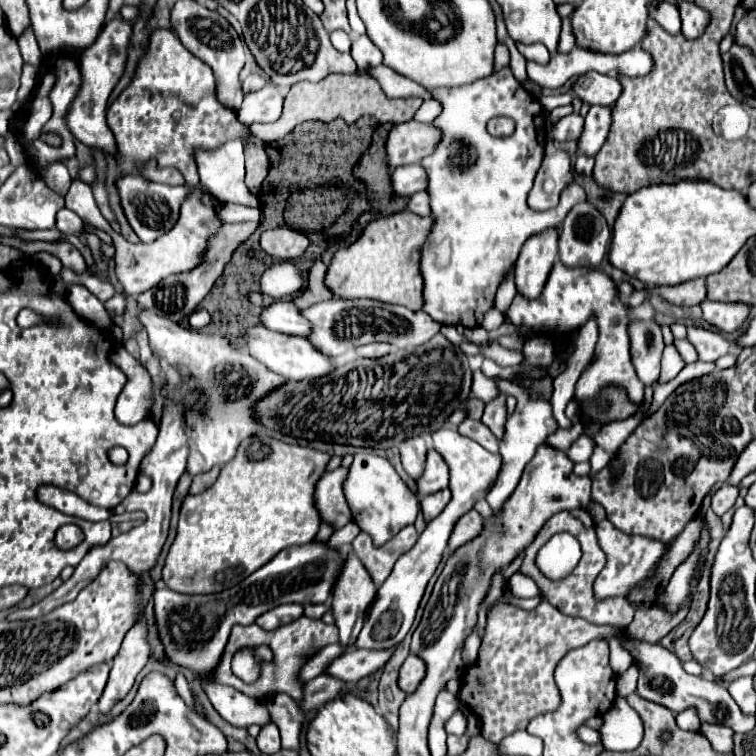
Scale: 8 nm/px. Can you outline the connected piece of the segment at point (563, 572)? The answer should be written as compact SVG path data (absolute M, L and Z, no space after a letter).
M570 533L553 535L542 546L536 557L536 565L552 580L565 579L581 559L581 546Z

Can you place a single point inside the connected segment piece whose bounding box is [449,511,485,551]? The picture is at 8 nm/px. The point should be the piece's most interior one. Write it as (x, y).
(472, 524)

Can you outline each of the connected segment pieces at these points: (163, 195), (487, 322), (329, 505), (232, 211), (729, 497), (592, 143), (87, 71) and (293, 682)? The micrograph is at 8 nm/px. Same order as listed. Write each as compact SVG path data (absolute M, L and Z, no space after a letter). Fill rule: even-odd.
M123 175L117 181L117 187L119 187L119 195L123 201L121 205L125 209L125 215L143 243L151 243L173 229L173 223L177 223L179 219L179 207L187 195L185 187L151 183L139 175Z
M491 309L485 319L483 319L483 329L487 331L493 331L493 329L499 329L499 325L505 321L505 317L497 311L497 309Z
M339 467L335 471L329 471L321 477L317 483L317 509L323 517L323 521L335 525L335 529L343 527L347 521L351 521L351 511L343 493L343 483L349 467Z
M218 203L215 206L217 219L221 222L244 222L252 220L260 223L263 219L262 212L259 208L249 208L243 205L233 203Z
M723 485L715 495L713 495L713 501L711 501L711 507L717 515L723 515L727 513L733 505L735 505L735 499L739 495L739 487L737 485Z
M591 105L585 117L585 129L579 139L579 155L595 155L607 139L611 127L611 107Z
M117 17L109 23L105 23L105 27L101 29L95 43L91 47L87 47L81 55L83 85L81 85L81 91L79 91L75 103L71 105L71 109L67 113L67 125L69 125L71 133L75 135L75 139L79 139L83 145L87 145L91 149L109 153L111 157L117 155L117 149L115 149L115 137L105 123L105 109L107 109L107 99L109 99L113 87L117 85L117 81L121 79L121 75L125 71L129 41L131 41L131 23L129 21L123 21L121 17Z
M305 615L299 617L299 619L293 621L293 623L281 625L281 627L275 629L275 631L265 631L265 629L261 629L257 623L247 625L247 627L235 625L233 631L231 631L231 635L229 635L229 641L227 641L227 645L225 645L225 655L221 657L221 663L213 669L211 679L217 681L217 683L232 686L247 696L261 699L261 701L267 701L267 699L275 697L277 693L287 693L287 695L291 695L295 701L303 701L303 687L305 687L305 683L299 679L301 667L303 667L319 649L323 649L323 647L329 645L329 643L337 643L337 641L339 641L339 635L337 635L337 627L335 627L335 625L327 625L327 623L323 623L321 619L309 619L309 617L305 617ZM257 643L269 645L269 647L273 649L274 659L271 663L265 663L265 665L263 665L261 679L259 679L257 683L253 683L253 685L248 685L233 675L233 671L231 671L231 657L233 657L233 653L237 651L237 647L245 647L245 645L255 647Z

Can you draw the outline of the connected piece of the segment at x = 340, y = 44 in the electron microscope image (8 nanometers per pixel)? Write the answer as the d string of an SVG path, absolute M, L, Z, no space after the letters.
M341 29L333 31L333 33L331 33L331 42L338 51L350 52L351 37L349 37L345 31L341 31Z

